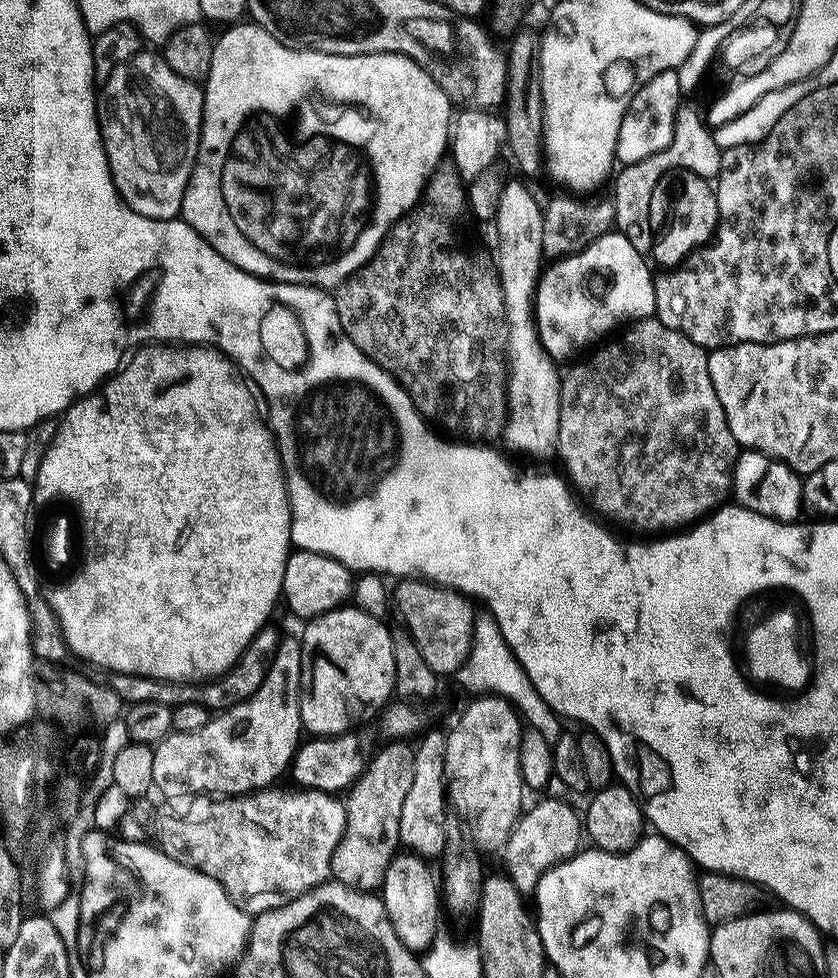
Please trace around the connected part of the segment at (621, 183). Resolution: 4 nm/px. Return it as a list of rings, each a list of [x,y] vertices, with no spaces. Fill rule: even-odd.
[[[682,106],[676,111],[676,125],[668,148],[658,154],[646,158],[637,164],[625,164],[615,173],[616,185],[612,188],[612,212],[615,231],[634,246],[634,250],[647,253],[652,247],[654,232],[648,229],[648,207],[652,204],[652,191],[656,183],[663,178],[664,172],[671,168],[680,168],[697,172],[705,178],[715,178],[720,174],[720,154],[722,149],[717,146],[712,137],[713,129],[706,123],[705,117],[700,116],[694,109]]]

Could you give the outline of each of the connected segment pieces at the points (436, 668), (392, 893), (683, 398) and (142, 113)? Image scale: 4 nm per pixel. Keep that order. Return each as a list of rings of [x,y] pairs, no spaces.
[[[404,578],[395,585],[394,602],[400,606],[405,618],[403,621],[430,670],[437,674],[459,673],[471,653],[473,628],[478,617],[478,612],[472,609],[473,601],[452,587],[420,578]]]
[[[397,854],[388,864],[382,885],[386,914],[398,938],[402,938],[404,945],[417,954],[432,947],[438,936],[436,931],[440,928],[440,916],[442,917],[442,892],[437,877],[432,877],[424,864],[427,863],[415,854]]]
[[[655,318],[635,321],[621,332],[624,333],[621,334],[620,340],[609,339],[604,342],[609,342],[609,344],[601,343],[595,349],[597,352],[593,356],[585,355],[580,358],[585,358],[585,360],[577,359],[575,361],[577,364],[568,373],[565,371],[561,375],[560,417],[558,418],[556,452],[558,457],[560,456],[561,462],[564,463],[565,470],[568,471],[568,476],[566,475],[567,483],[571,485],[575,495],[589,509],[591,509],[590,507],[593,508],[593,510],[591,509],[593,513],[598,512],[600,515],[616,522],[626,524],[636,522],[642,526],[651,525],[656,530],[668,526],[674,528],[672,530],[684,530],[717,511],[727,501],[724,500],[727,496],[729,499],[732,492],[732,470],[736,467],[738,445],[734,434],[730,434],[730,426],[726,422],[722,402],[718,402],[714,382],[710,382],[708,352],[705,349],[694,343],[690,338],[683,336],[678,330],[670,330],[670,326],[666,326]]]
[[[141,50],[118,65],[110,78],[103,81],[98,92],[96,115],[100,122],[100,143],[104,145],[108,159],[108,173],[120,197],[146,218],[177,219],[200,149],[200,127],[204,121],[203,87],[197,81],[174,74],[163,55],[156,53],[155,56],[152,52]]]

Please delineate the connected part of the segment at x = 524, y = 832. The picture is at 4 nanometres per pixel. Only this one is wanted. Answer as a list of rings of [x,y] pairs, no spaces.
[[[544,800],[525,811],[512,828],[510,838],[502,849],[503,871],[521,894],[535,893],[536,884],[555,864],[570,860],[581,851],[582,820],[568,804],[560,800]]]

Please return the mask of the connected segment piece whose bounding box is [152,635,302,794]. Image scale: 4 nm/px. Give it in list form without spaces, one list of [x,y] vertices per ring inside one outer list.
[[[285,635],[280,641],[280,649],[276,651],[276,656],[272,660],[270,670],[266,674],[266,678],[262,682],[262,686],[258,686],[258,690],[249,700],[244,700],[238,706],[221,711],[219,714],[213,715],[206,722],[206,726],[202,726],[202,730],[194,730],[193,732],[172,732],[165,740],[160,741],[154,748],[154,778],[153,785],[157,789],[161,788],[164,792],[184,792],[189,788],[192,794],[247,794],[262,788],[275,785],[280,775],[289,771],[290,765],[296,755],[298,745],[302,740],[302,725],[300,723],[300,679],[302,678],[302,650],[300,649],[299,639],[294,635]]]

